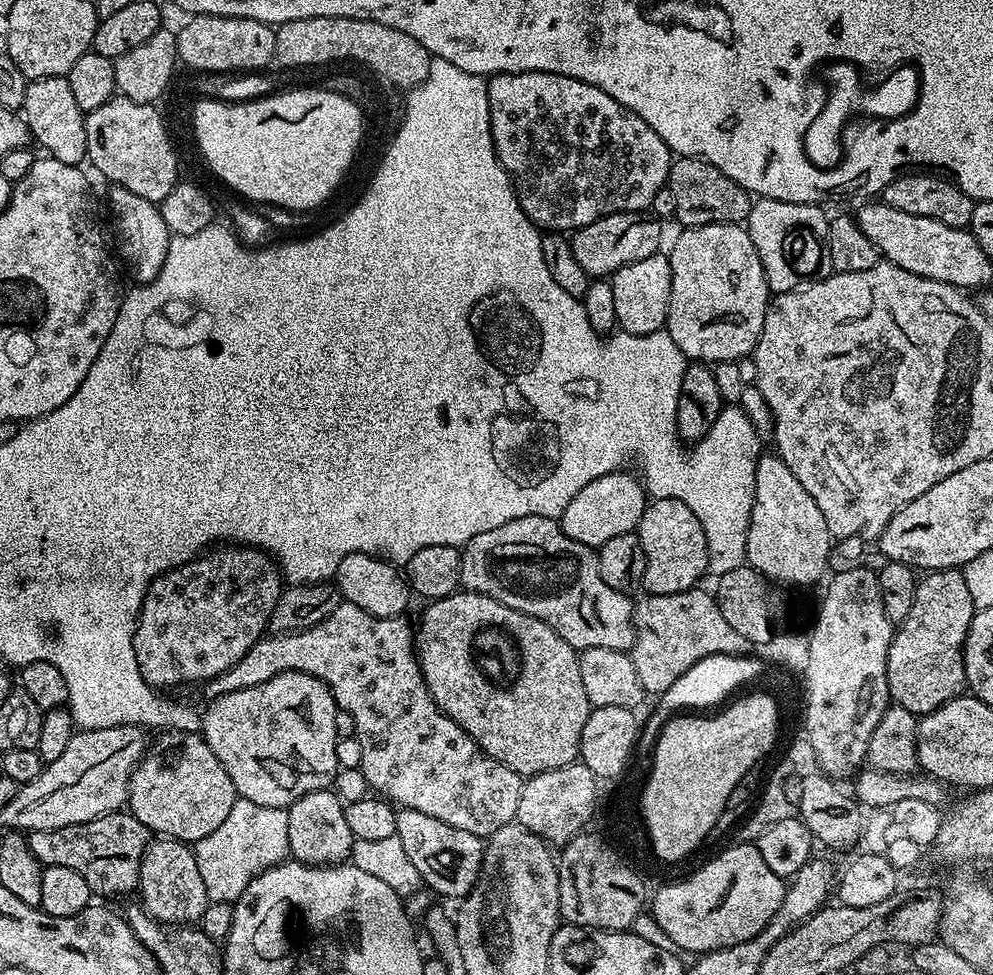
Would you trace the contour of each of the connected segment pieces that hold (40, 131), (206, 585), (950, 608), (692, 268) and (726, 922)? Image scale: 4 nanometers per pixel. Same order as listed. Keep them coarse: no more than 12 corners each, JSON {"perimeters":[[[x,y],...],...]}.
{"perimeters":[[[63,76],[28,80],[22,119],[58,162],[85,163],[85,112]],[[216,546],[156,577],[134,654],[203,685],[268,632],[269,553]],[[932,570],[893,631],[889,697],[917,717],[965,695],[974,611]],[[747,227],[684,228],[666,331],[689,361],[751,357],[770,299]],[[755,843],[657,890],[657,926],[681,953],[754,938],[785,881]]]}

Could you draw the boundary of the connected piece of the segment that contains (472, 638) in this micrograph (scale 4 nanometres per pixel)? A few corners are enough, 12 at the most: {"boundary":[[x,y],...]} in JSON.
{"boundary":[[486,594],[415,629],[434,702],[521,778],[577,763],[577,649]]}

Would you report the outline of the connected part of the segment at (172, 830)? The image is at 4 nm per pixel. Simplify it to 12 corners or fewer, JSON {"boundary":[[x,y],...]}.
{"boundary":[[164,730],[136,765],[127,811],[195,842],[236,787],[203,735]]}

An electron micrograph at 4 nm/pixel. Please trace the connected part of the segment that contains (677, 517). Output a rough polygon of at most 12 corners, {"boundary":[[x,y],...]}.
{"boundary":[[652,500],[638,535],[645,593],[697,587],[708,539],[694,510]]}

